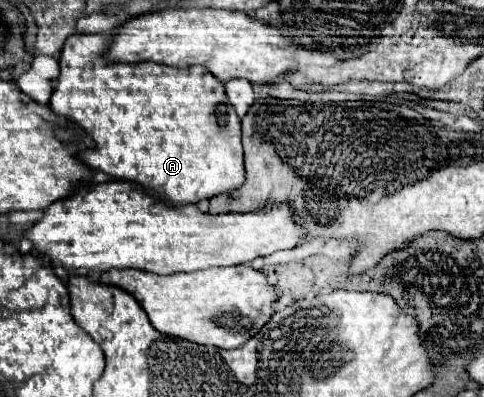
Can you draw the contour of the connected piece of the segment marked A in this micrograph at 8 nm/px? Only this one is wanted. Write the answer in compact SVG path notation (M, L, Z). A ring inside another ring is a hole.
M73 33L61 51L61 75L49 107L85 129L97 143L95 149L79 153L89 167L111 177L135 181L155 191L171 205L197 203L241 187L245 181L241 121L225 95L225 87L205 67L165 67L153 61L113 63L105 55L115 33Z

